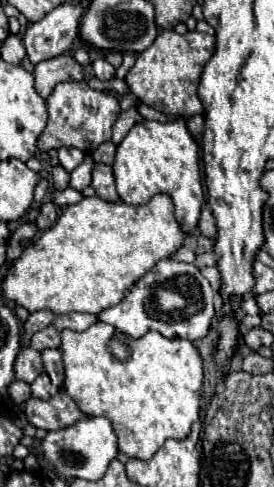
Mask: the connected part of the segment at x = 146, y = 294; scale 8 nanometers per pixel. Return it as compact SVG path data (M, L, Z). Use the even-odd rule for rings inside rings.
M161 259L149 273L145 273L139 281L133 283L129 293L123 297L121 303L107 307L99 313L99 319L113 325L121 333L139 339L147 331L159 331L167 339L189 339L197 341L203 339L209 333L211 321L215 317L215 293L209 285L209 281L201 275L201 271L193 263L179 263L173 259ZM161 291L175 291L185 299L185 305L181 309L173 311L161 311L155 309L155 295Z

